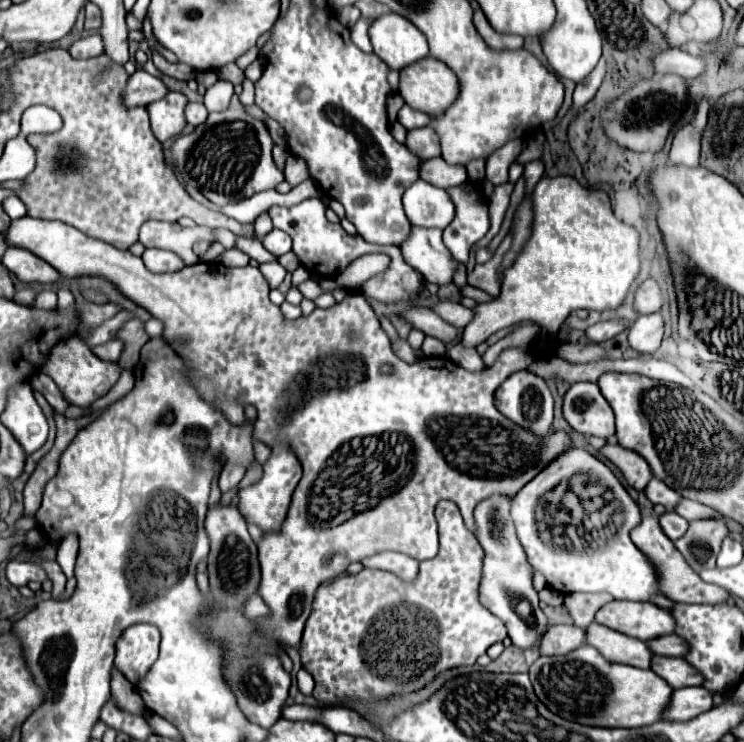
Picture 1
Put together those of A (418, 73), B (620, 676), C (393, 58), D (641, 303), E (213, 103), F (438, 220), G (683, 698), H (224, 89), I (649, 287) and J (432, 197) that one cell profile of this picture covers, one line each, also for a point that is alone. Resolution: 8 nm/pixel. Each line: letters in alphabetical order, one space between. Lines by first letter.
A
B
C
D I
E H
F J
G

